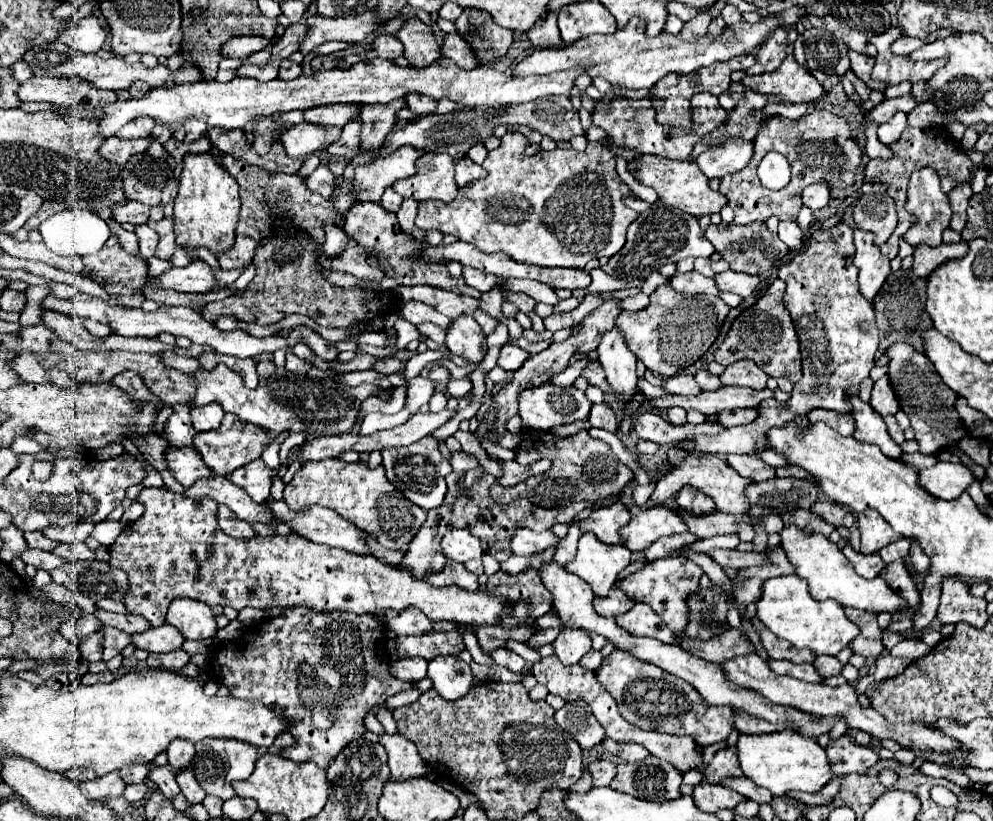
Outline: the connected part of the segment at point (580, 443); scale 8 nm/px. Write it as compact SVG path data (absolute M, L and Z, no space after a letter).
M523 429L523 443L517 449L517 461L527 465L527 463L535 463L535 459L551 459L553 465L549 471L529 477L527 481L515 487L503 487L499 483L493 485L491 497L499 503L511 503L515 499L525 497L539 507L565 507L575 501L595 503L621 493L621 489L633 477L633 471L619 461L619 457L613 453L609 443L591 439L587 431L581 431L573 437L555 437L549 431Z

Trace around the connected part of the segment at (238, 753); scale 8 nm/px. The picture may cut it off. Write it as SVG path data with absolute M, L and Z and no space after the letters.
M207 737L207 741L195 743L195 749L197 753L193 759L193 769L199 785L205 789L205 793L221 799L231 799L235 795L231 781L247 779L255 769L255 761L259 759L259 749L253 745L243 745L243 741L219 741L215 737Z

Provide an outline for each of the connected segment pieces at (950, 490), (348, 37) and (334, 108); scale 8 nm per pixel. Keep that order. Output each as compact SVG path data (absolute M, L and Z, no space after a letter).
M937 463L929 469L919 471L919 483L921 487L945 501L957 499L971 483L975 481L975 475L969 467L963 463Z
M369 9L367 13L359 17L311 17L309 21L309 35L301 43L303 55L313 53L321 43L325 41L347 41L347 43L359 43L369 33L377 31L383 21L375 17L375 9Z
M323 105L315 109L305 111L305 121L317 123L317 125L333 125L333 127L343 127L349 123L353 117L361 113L363 105Z

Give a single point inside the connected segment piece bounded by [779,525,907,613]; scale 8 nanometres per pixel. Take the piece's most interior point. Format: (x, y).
(830, 576)

